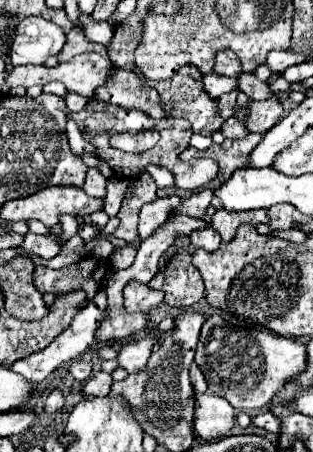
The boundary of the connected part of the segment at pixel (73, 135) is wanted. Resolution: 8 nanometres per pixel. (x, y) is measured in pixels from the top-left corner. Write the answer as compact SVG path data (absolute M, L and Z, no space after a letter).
M68 119L68 141L70 141L70 147L76 155L82 155L82 153L92 153L94 155L94 147L82 137L80 129L78 129L76 122L73 119Z

